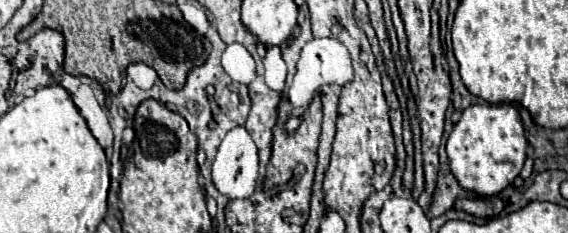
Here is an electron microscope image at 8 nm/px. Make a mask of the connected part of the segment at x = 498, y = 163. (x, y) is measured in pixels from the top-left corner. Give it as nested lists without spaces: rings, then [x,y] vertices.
[[[472,104],[462,110],[462,118],[454,124],[454,130],[446,142],[446,152],[450,170],[464,190],[470,190],[478,196],[494,196],[512,184],[512,180],[520,174],[526,160],[526,146],[528,142],[524,136],[522,118],[512,104]]]

